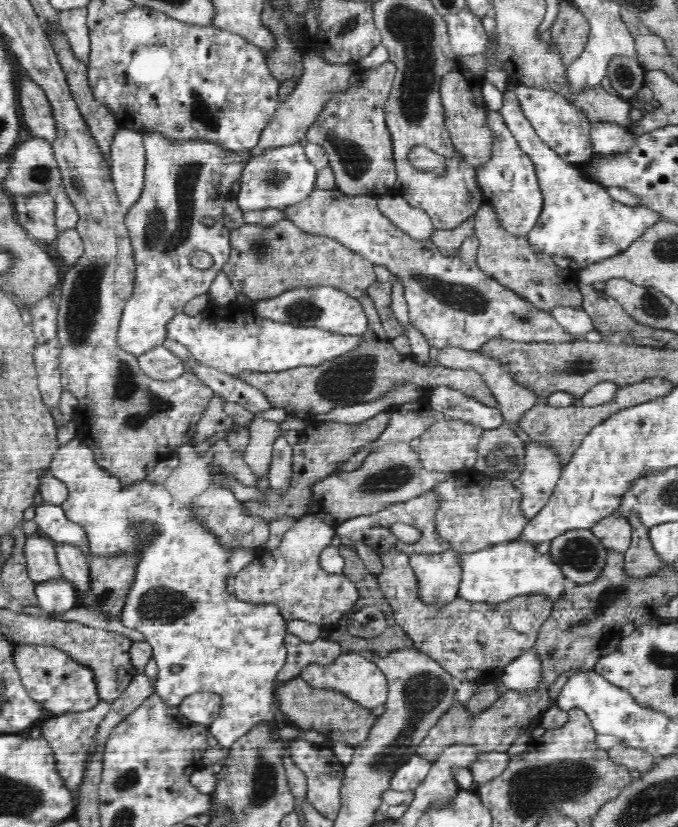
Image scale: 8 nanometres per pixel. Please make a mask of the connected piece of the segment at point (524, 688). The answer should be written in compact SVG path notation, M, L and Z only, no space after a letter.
M534 647L509 663L502 674L502 682L516 692L534 692L542 672Z

